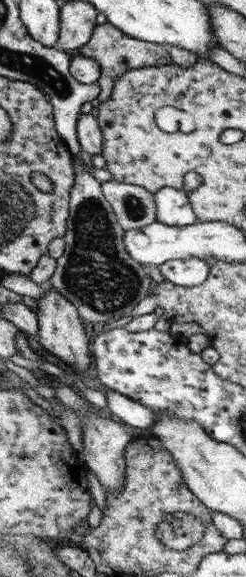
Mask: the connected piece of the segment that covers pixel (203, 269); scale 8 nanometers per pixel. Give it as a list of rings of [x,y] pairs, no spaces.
[[[201,258],[174,259],[159,265],[160,274],[176,286],[198,286],[210,276],[212,262]]]

